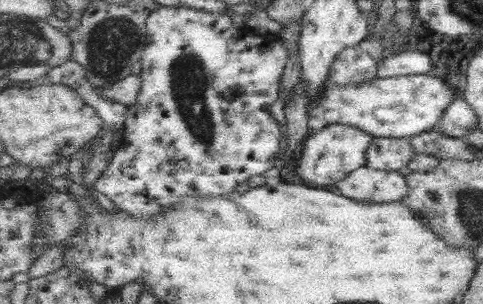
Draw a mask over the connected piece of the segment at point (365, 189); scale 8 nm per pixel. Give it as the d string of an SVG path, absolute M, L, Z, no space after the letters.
M358 168L336 184L342 195L361 202L384 204L402 201L410 194L406 175L398 170Z

